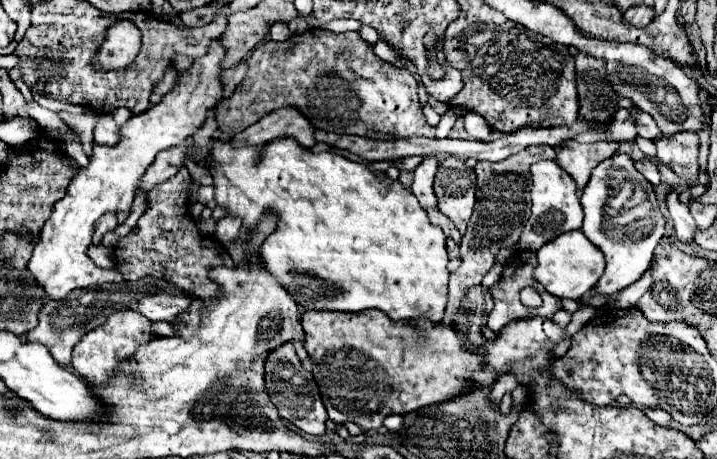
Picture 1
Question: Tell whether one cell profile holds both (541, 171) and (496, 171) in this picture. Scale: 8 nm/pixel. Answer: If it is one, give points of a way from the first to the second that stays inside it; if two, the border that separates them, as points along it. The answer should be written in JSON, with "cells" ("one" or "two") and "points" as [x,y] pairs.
{"cells":"two","points":[[516,248],[531,213],[530,193],[532,179],[530,168],[532,164],[540,160],[556,159]]}

